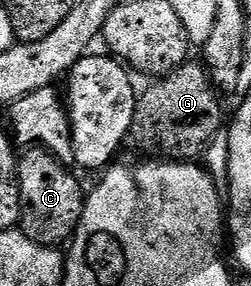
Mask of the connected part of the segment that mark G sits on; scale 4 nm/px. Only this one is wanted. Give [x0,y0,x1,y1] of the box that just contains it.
[130,62,224,162]

